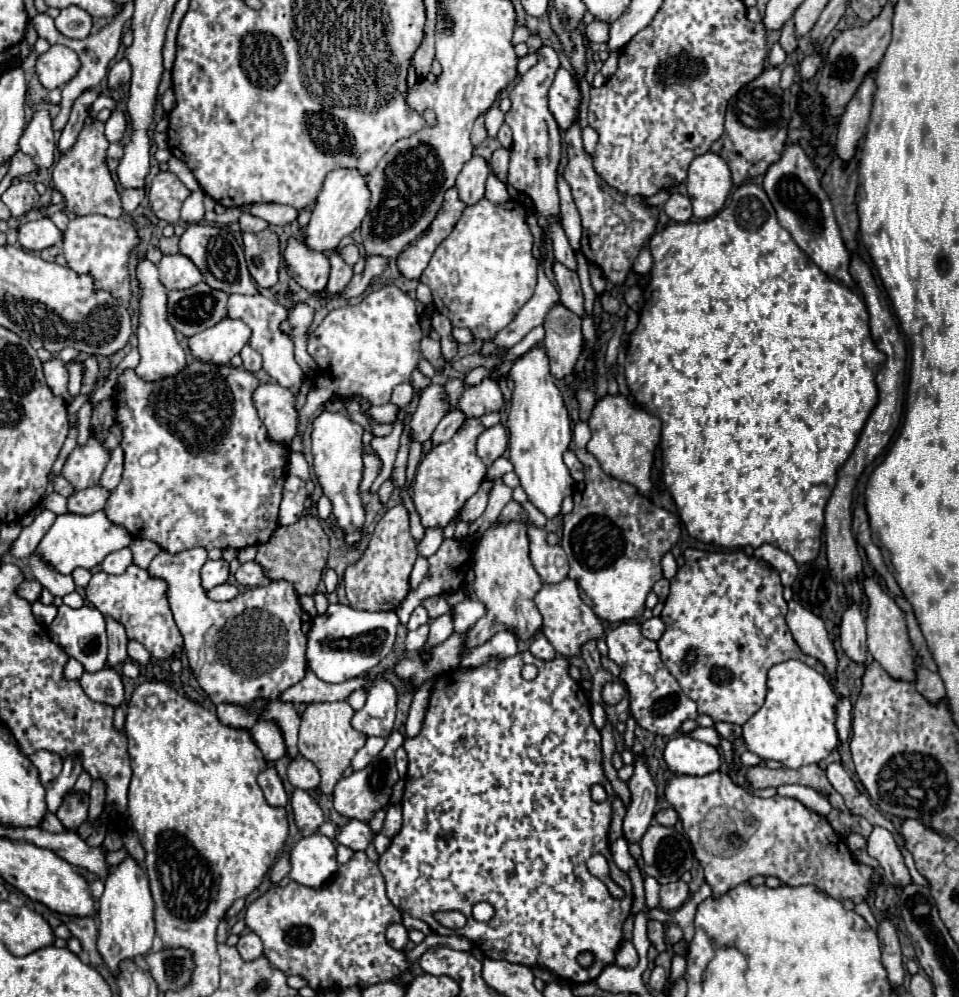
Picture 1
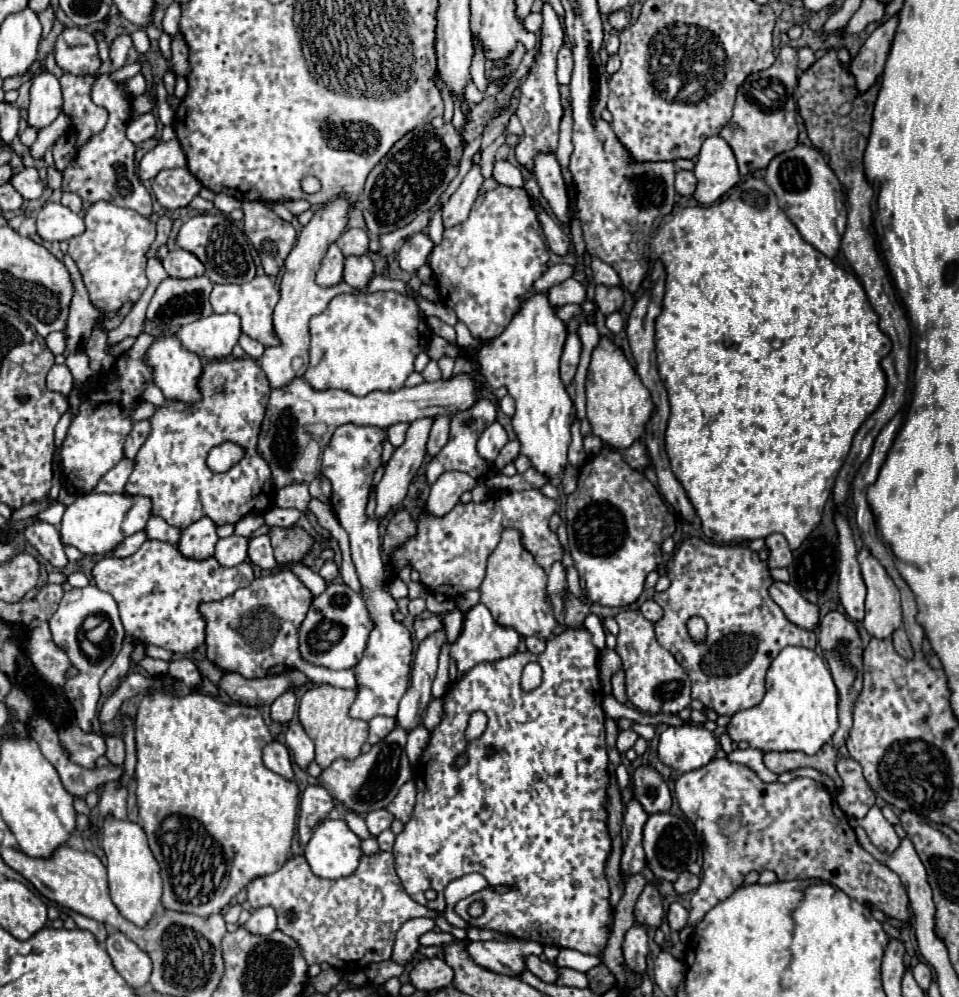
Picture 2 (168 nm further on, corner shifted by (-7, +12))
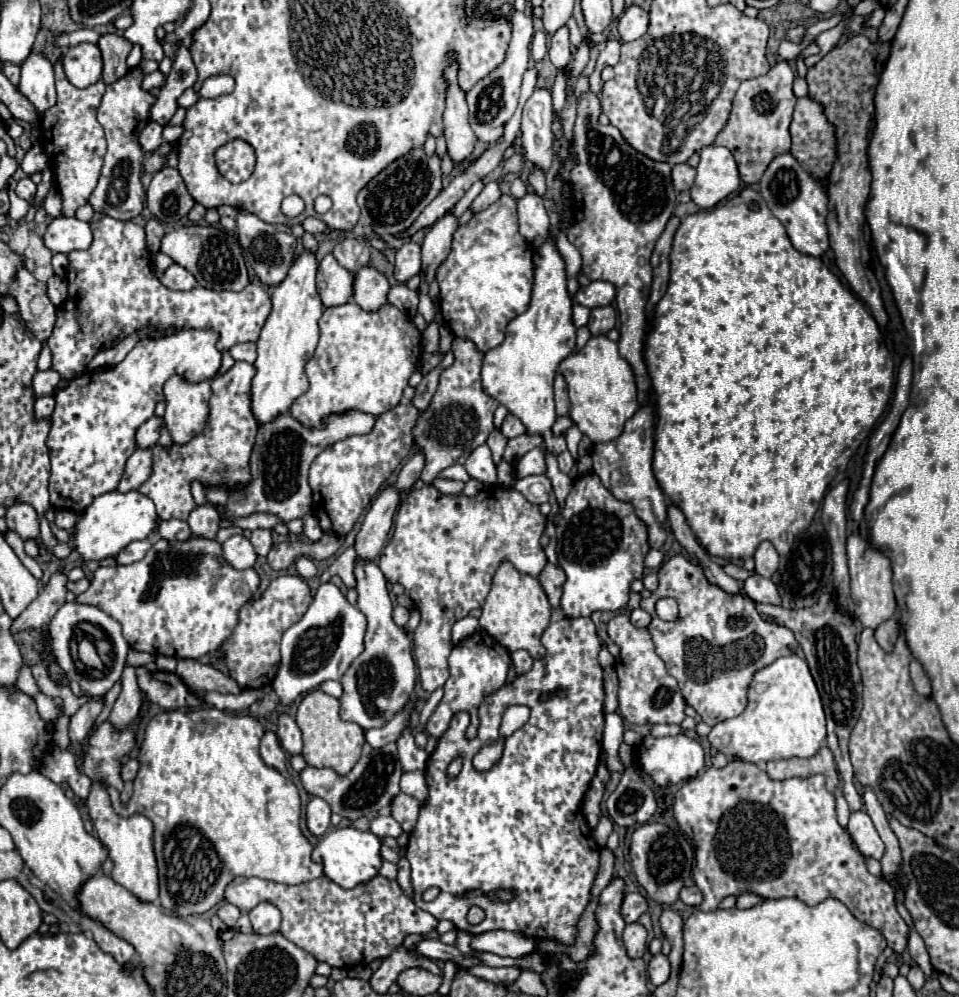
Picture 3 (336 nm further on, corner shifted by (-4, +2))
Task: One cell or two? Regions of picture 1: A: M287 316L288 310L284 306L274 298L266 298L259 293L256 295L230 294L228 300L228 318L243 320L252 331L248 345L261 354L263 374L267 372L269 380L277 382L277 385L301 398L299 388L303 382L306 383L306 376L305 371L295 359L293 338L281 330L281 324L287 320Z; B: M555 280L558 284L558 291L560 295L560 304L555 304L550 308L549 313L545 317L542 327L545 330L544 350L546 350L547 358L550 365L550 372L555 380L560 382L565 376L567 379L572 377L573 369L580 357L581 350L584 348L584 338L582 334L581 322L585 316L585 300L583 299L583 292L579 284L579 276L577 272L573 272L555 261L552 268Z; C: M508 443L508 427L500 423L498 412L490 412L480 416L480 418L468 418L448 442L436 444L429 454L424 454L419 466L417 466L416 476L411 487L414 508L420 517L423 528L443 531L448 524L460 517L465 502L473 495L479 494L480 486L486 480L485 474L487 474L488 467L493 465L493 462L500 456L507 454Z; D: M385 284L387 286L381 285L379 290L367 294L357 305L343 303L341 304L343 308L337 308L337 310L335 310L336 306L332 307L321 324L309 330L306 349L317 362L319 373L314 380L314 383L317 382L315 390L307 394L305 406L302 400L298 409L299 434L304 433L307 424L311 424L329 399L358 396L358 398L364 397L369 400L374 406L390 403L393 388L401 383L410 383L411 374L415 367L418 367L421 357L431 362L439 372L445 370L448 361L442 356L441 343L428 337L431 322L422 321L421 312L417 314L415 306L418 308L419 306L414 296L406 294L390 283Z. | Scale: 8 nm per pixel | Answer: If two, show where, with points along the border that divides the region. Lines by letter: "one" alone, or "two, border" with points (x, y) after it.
A: one
B: two, border (560, 303), (571, 310), (582, 318)
C: two, border (499, 423), (497, 422), (488, 427), (476, 440), (476, 454), (487, 467)
D: two, border (422, 321), (423, 337), (419, 345), (422, 356)

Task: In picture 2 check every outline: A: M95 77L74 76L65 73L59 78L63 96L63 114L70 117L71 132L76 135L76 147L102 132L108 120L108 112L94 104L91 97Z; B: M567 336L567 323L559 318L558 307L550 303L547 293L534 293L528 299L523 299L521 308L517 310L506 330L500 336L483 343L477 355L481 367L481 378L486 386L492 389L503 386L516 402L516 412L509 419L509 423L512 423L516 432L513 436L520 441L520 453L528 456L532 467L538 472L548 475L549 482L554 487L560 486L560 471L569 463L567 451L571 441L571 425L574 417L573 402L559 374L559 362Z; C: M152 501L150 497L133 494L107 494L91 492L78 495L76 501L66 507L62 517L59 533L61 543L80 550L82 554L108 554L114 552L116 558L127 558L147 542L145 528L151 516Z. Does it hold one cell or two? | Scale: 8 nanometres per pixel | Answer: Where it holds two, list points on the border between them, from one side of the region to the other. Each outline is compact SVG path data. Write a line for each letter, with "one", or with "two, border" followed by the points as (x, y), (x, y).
A: one
B: one
C: two, border (144, 531), (135, 531), (128, 535), (112, 550)

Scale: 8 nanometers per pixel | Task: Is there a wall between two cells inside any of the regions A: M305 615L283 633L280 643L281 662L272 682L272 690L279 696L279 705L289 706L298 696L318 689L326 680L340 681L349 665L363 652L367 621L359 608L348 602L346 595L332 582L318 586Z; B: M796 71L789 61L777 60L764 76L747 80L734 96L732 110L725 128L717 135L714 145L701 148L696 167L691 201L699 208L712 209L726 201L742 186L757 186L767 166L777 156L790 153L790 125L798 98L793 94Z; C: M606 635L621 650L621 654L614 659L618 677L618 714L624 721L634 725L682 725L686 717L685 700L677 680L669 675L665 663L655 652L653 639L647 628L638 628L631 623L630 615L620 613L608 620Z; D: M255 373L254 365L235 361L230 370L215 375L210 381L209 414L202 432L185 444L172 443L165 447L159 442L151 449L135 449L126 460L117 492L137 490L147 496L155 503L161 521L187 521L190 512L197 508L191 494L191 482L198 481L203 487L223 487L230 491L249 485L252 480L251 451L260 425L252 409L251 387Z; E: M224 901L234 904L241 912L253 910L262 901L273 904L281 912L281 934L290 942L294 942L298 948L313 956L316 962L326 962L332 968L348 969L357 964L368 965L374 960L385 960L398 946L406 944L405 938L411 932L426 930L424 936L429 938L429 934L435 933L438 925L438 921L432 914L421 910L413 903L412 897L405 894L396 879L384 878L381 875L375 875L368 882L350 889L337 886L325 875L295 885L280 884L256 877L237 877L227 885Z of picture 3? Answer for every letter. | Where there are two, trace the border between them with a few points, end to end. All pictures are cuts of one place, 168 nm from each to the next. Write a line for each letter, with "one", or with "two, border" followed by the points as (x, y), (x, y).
A: one
B: two, border (714, 145), (722, 145), (732, 154), (742, 185)
C: one
D: two, border (151, 449), (150, 473), (137, 489)
E: one

